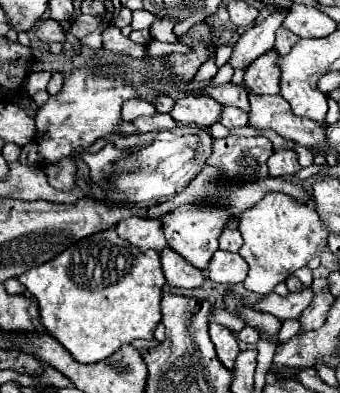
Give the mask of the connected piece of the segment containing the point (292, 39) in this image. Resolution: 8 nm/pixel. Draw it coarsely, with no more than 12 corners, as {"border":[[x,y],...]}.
{"border":[[276,31],[276,51],[286,55],[296,41],[292,31]]}

